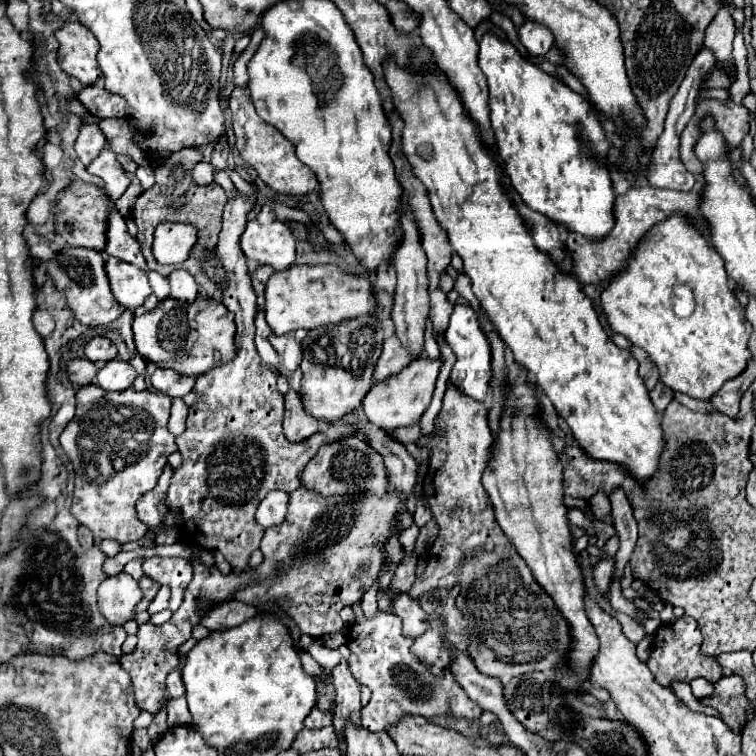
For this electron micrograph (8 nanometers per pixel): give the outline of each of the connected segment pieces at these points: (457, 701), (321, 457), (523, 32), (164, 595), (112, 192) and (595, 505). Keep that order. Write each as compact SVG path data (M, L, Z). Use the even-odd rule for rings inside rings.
M361 603L351 605L355 621L349 627L347 647L351 649L349 665L353 677L371 689L371 701L361 709L361 725L371 731L383 731L387 725L399 721L399 717L411 713L421 717L481 717L481 709L463 693L455 677L447 671L445 677L431 677L419 659L411 653L413 639L403 637L401 619L393 613L377 611L375 617L367 619L361 611Z
M349 435L339 441L325 443L317 451L317 455L309 461L307 469L303 469L303 487L323 497L343 495L343 493L367 493L367 491L373 491L375 495L383 495L387 481L389 477L383 459L359 435Z
M525 21L519 27L519 41L533 57L543 57L555 43L555 37L551 35L551 29L537 23L537 21Z
M163 585L159 589L159 593L157 593L157 597L153 599L153 603L149 605L149 613L153 615L153 613L159 613L159 611L163 611L167 607L169 607L169 589L167 589L167 585Z
M103 149L101 157L95 159L87 167L87 171L91 175L95 175L95 177L101 177L105 181L105 191L111 197L111 201L117 201L125 193L125 189L129 187L129 183L131 183L129 177L127 177L127 173L125 173L125 169L121 167L121 163L117 161L117 157L109 149Z
M597 493L597 495L595 495L595 501L589 501L589 503L591 503L591 511L593 511L597 517L611 515L611 503L609 503L609 497L607 497L607 495Z

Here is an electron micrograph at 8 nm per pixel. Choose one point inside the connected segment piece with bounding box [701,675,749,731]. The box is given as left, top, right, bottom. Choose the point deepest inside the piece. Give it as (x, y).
(729, 699)

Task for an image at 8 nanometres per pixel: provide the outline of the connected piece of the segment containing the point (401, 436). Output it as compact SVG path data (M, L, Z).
M413 425L411 429L395 429L395 431L391 431L391 435L397 439L397 441L401 441L401 443L417 443L423 435L421 435L421 429L419 429L419 425Z

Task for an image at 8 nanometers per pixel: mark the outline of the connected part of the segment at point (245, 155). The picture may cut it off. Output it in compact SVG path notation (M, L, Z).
M235 87L229 97L229 107L233 113L233 129L235 129L237 149L241 153L241 159L257 171L259 179L265 185L269 185L273 191L283 193L283 195L305 195L319 187L315 173L297 159L295 145L283 133L279 133L275 127L267 125L257 115L249 91L245 91L243 87Z

